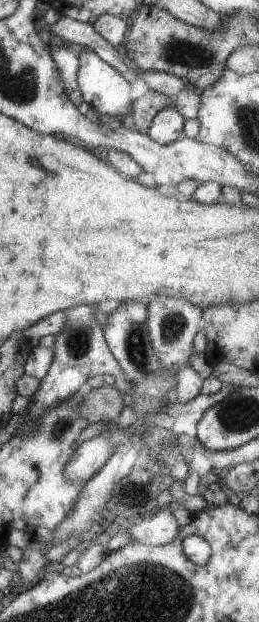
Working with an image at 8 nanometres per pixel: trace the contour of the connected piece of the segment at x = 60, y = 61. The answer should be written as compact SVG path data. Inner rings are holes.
M64 41L63 45L51 47L53 60L58 64L60 77L71 102L78 107L84 100L77 84L77 71L80 66L80 54L86 50L85 46Z

